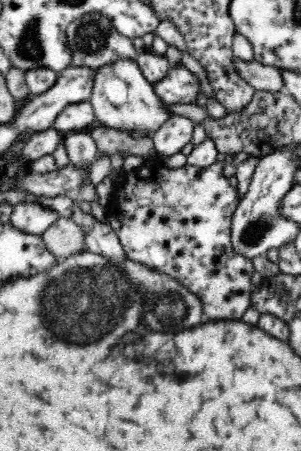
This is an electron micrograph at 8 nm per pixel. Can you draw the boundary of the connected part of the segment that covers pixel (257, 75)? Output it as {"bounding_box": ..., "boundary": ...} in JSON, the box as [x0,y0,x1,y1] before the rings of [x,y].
{"bounding_box":[233,56,284,93],"boundary":[[[236,56],[233,58],[236,72],[255,90],[275,93],[284,91],[284,81],[281,72],[275,66],[266,66],[256,59],[244,61]]]}

